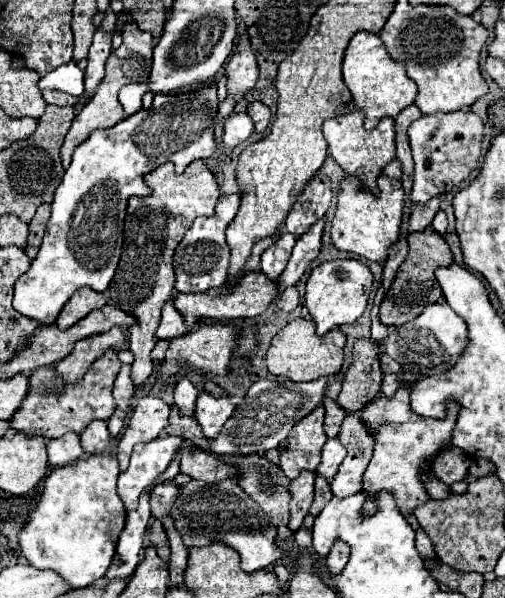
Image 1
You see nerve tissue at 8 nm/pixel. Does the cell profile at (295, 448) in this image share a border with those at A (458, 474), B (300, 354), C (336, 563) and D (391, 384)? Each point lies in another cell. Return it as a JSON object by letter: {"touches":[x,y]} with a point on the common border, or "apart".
{"A":"apart","B":"apart","C":"apart","D":"apart"}

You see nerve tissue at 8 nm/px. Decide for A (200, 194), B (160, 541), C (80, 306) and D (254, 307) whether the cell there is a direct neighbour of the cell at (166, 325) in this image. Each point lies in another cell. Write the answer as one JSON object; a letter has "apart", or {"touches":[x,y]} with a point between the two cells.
{"A":{"touches":[160,318]},"B":"apart","C":"apart","D":{"touches":[180,313]}}

